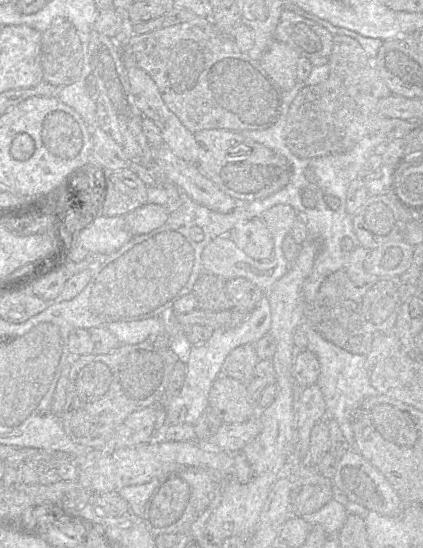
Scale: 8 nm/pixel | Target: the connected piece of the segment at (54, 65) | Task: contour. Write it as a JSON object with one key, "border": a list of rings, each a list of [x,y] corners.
{"border":[[[56,18],[53,25],[42,33],[41,65],[43,81],[53,86],[66,86],[75,83],[80,78],[83,69],[83,44],[70,21]]]}

